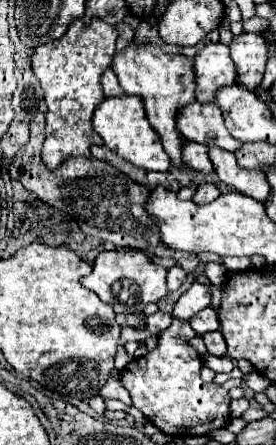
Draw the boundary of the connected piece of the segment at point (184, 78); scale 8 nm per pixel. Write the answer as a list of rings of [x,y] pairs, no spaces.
[[[129,45],[125,51],[115,53],[111,69],[115,71],[115,75],[119,79],[119,85],[123,87],[123,91],[127,95],[141,95],[143,97],[147,119],[153,125],[153,129],[161,135],[163,149],[171,157],[173,167],[187,169],[187,165],[181,159],[181,149],[185,145],[185,139],[177,131],[175,123],[177,123],[179,109],[189,105],[189,103],[195,103],[197,85],[195,85],[193,61],[185,55],[169,55],[169,53],[161,51],[159,47]]]

